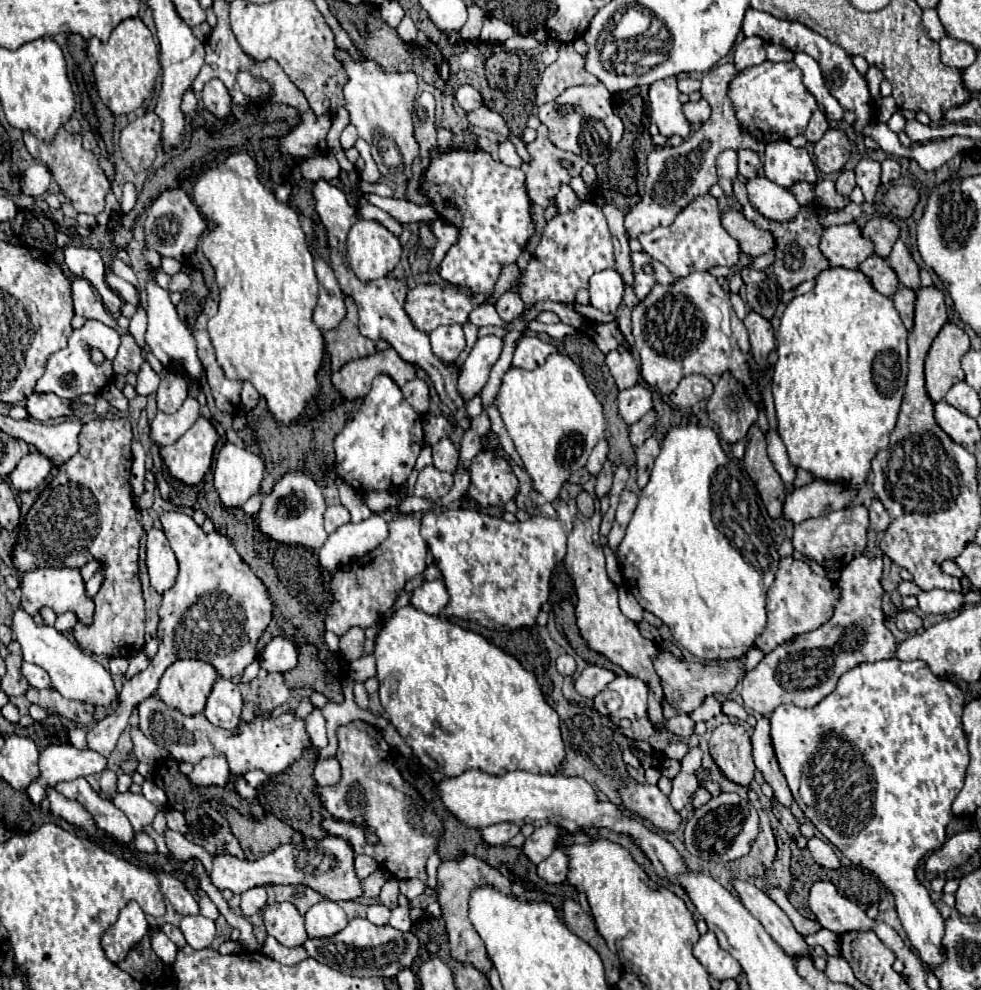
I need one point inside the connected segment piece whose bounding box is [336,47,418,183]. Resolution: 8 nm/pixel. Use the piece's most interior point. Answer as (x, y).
(380, 104)

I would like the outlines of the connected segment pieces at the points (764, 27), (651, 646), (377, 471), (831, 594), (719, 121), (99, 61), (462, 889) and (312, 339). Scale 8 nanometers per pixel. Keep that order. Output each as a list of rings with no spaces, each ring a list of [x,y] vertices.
[[[748,7],[746,15],[744,15],[744,23],[742,23],[742,33],[746,37],[752,37],[752,35],[758,35],[762,37],[766,43],[778,43],[778,45],[784,45],[788,49],[792,49],[794,53],[802,51],[802,53],[808,53],[810,57],[814,57],[822,69],[822,75],[824,75],[824,81],[826,81],[826,87],[828,91],[840,101],[840,105],[844,109],[850,109],[854,115],[856,115],[856,121],[852,125],[852,129],[856,131],[856,135],[862,135],[862,129],[866,125],[872,123],[874,119],[874,99],[870,97],[870,91],[868,91],[868,85],[864,81],[864,77],[856,71],[856,67],[852,65],[852,57],[836,43],[830,43],[826,37],[818,35],[816,31],[808,29],[806,25],[802,23],[796,23],[796,21],[788,21],[788,19],[778,19],[770,13],[764,13],[764,11],[756,11],[752,7]]]
[[[564,495],[556,501],[556,519],[564,523],[566,535],[568,535],[568,553],[564,557],[564,567],[570,573],[578,603],[576,603],[576,617],[580,635],[586,639],[590,649],[604,655],[608,661],[620,665],[628,675],[642,679],[650,693],[648,693],[648,717],[656,731],[664,729],[664,717],[662,717],[662,703],[664,703],[664,689],[662,681],[654,669],[654,657],[660,653],[658,645],[650,639],[644,639],[636,627],[634,621],[630,621],[626,615],[622,615],[618,607],[618,589],[608,579],[606,573],[606,559],[604,551],[600,547],[600,515],[594,515],[592,519],[586,519],[580,511],[576,511],[574,501],[566,501]]]
[[[378,375],[360,411],[346,423],[334,441],[336,473],[358,493],[392,491],[406,483],[422,447],[422,417],[410,407],[400,387],[388,375]]]
[[[782,559],[780,569],[776,575],[774,585],[768,591],[766,599],[766,611],[768,611],[768,625],[764,633],[756,639],[756,647],[768,655],[776,649],[776,645],[786,643],[788,639],[814,631],[822,623],[826,623],[832,617],[834,605],[838,603],[838,587],[834,581],[818,577],[806,561],[796,559]]]
[[[722,63],[712,67],[704,79],[702,79],[702,97],[710,103],[712,115],[710,119],[700,125],[690,139],[686,139],[678,147],[656,147],[648,155],[648,207],[644,201],[634,205],[626,215],[624,215],[624,231],[628,239],[636,239],[642,233],[648,233],[660,225],[668,227],[676,215],[692,203],[692,199],[706,195],[710,187],[718,181],[716,177],[716,157],[726,151],[726,149],[752,149],[756,153],[764,153],[764,145],[758,143],[754,137],[750,137],[738,123],[736,113],[732,109],[732,103],[728,99],[728,85],[734,79],[736,69],[734,63]]]
[[[140,17],[124,19],[106,43],[92,37],[88,41],[88,59],[94,69],[98,95],[114,115],[128,115],[136,111],[152,95],[160,73],[159,47]]]
[[[464,857],[462,861],[442,861],[438,867],[438,903],[442,905],[442,917],[446,923],[446,931],[450,937],[450,955],[460,961],[460,963],[470,963],[474,965],[478,971],[486,973],[492,969],[492,961],[486,953],[484,941],[480,939],[480,935],[476,933],[474,925],[468,919],[468,901],[470,901],[470,893],[476,887],[496,887],[496,891],[504,893],[504,895],[512,895],[510,891],[510,881],[496,869],[492,869],[490,865],[486,865],[484,861],[476,859],[476,857]]]
[[[246,152],[231,153],[219,163],[208,166],[194,185],[194,201],[212,227],[202,235],[202,251],[216,271],[220,287],[220,309],[208,321],[208,333],[216,359],[228,379],[248,381],[266,399],[266,409],[274,421],[284,425],[298,423],[306,405],[320,393],[316,373],[322,365],[326,343],[322,331],[312,321],[318,299],[318,279],[314,259],[306,245],[298,213],[280,203],[256,175],[256,163]]]

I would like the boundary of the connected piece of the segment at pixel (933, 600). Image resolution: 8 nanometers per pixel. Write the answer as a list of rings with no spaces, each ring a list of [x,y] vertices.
[[[932,589],[932,591],[922,591],[918,595],[918,607],[924,613],[956,613],[964,605],[964,595],[962,593],[950,593],[942,589]]]

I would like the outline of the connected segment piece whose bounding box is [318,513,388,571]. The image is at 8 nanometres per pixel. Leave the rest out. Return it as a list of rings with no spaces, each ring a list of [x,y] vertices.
[[[374,513],[362,523],[346,523],[334,531],[326,545],[318,551],[320,567],[334,571],[360,555],[376,549],[388,537],[388,523],[382,515]]]

